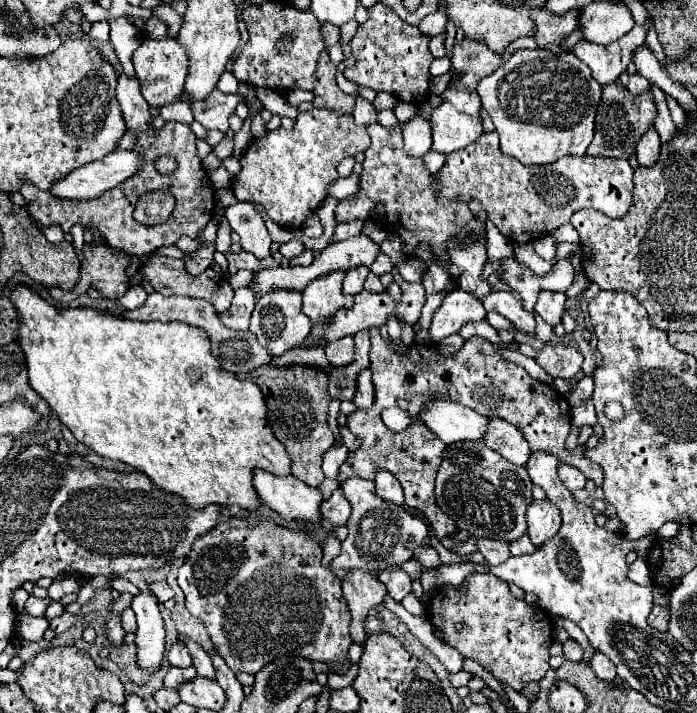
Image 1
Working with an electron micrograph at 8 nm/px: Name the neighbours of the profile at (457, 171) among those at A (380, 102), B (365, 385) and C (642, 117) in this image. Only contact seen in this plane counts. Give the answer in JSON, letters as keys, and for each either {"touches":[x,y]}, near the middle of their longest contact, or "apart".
{"A":"apart","B":"apart","C":{"touches":[607,157]}}

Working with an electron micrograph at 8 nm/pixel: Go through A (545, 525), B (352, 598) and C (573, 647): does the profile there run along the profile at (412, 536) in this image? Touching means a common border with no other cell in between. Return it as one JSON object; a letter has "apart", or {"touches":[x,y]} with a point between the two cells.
{"A":"apart","B":{"touches":[363,569]},"C":"apart"}

